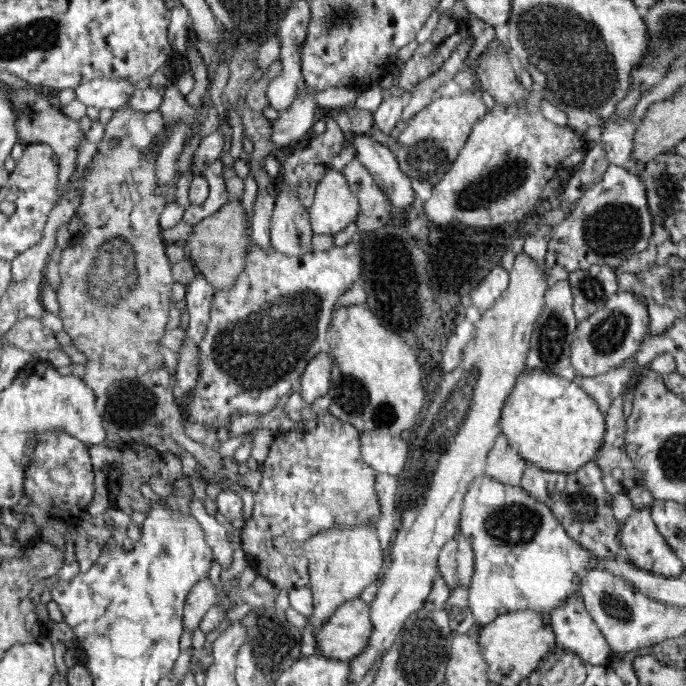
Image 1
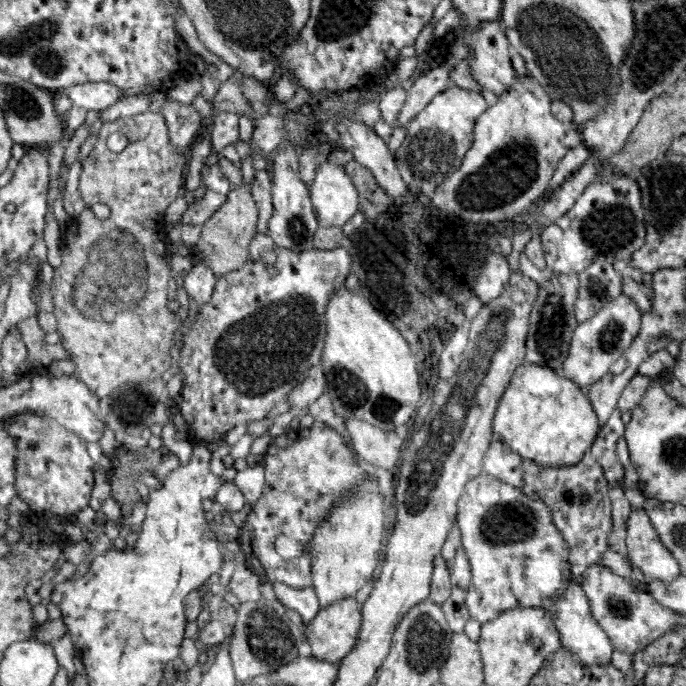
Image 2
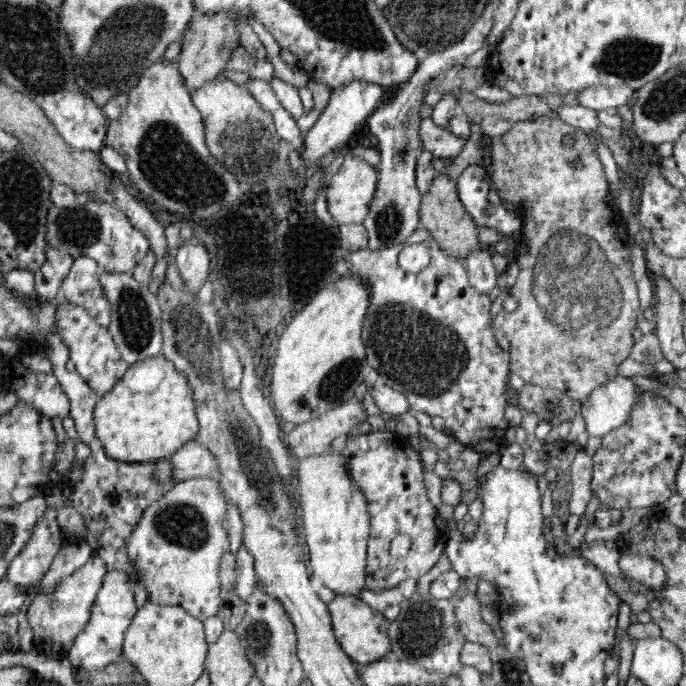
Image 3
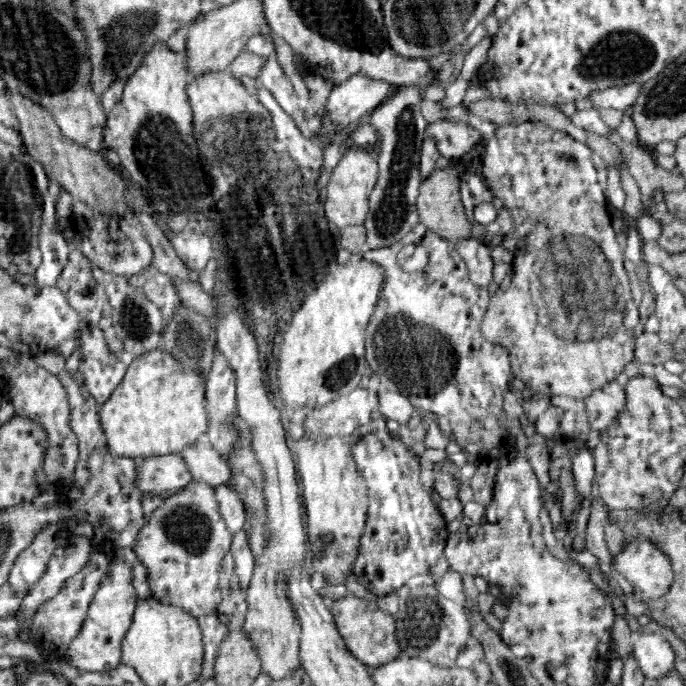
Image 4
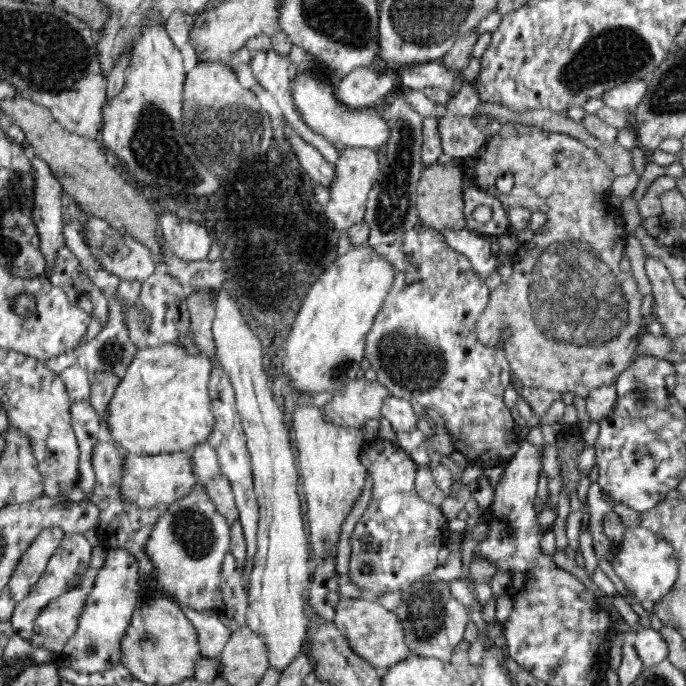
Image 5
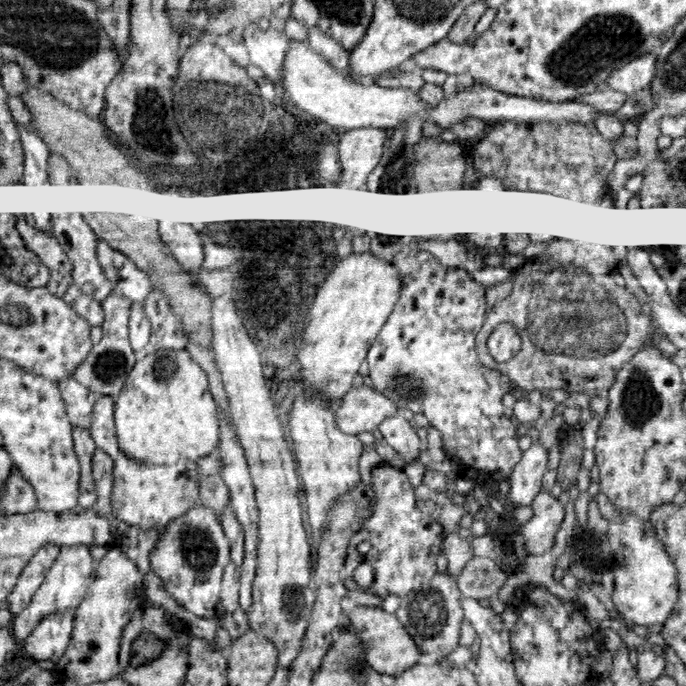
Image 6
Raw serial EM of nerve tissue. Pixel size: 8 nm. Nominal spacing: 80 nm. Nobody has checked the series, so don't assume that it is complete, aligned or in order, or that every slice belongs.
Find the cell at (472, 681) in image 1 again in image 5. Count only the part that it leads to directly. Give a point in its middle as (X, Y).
(246, 659)

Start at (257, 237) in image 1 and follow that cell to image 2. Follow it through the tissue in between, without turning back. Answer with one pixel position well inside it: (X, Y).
(261, 190)

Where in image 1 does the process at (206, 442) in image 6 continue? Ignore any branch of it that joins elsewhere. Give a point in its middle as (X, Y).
(555, 426)

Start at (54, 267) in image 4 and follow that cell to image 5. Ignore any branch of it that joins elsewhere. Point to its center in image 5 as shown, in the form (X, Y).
(48, 217)

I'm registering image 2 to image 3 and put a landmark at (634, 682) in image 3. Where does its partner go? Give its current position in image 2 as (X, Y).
(51, 682)

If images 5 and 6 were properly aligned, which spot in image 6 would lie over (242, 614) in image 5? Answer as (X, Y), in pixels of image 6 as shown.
(242, 621)

